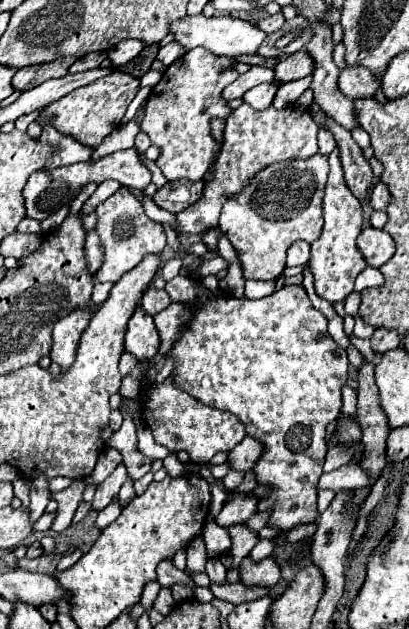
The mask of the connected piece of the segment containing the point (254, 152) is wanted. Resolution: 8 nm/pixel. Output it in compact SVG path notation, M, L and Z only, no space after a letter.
M241 105L233 111L231 119L225 125L225 145L215 159L213 175L209 183L205 183L205 195L189 209L177 215L177 223L183 233L203 233L219 227L219 213L225 201L237 191L243 191L245 185L251 183L253 175L263 171L265 167L291 161L291 159L309 159L317 153L317 123L309 115L309 111L299 107L287 107L277 111L269 107L265 111L257 111L249 105Z

